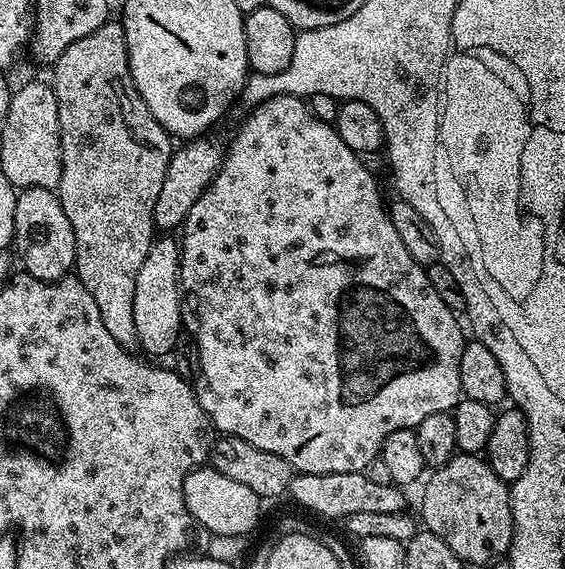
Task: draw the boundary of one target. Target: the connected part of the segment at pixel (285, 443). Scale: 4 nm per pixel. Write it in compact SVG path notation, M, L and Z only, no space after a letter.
M277 95L271 99L265 99L263 103L258 104L249 112L250 116L242 123L242 128L234 135L230 147L225 148L222 156L222 164L216 173L216 177L200 193L196 205L188 209L188 217L182 223L180 228L180 250L178 253L178 285L182 297L182 325L183 328L194 339L200 353L200 373L196 380L196 390L198 400L204 409L204 413L210 418L213 430L222 435L231 435L240 441L248 441L248 445L256 445L256 449L264 449L264 453L276 453L276 457L284 457L288 465L294 468L295 472L303 475L319 475L320 473L356 473L365 472L366 467L373 459L379 458L382 454L382 446L388 437L388 433L396 433L396 429L416 429L424 417L431 413L440 413L441 411L453 412L454 406L458 400L463 398L460 389L460 357L462 350L468 342L467 336L462 336L462 327L458 324L459 316L450 310L444 301L440 301L440 293L432 289L432 281L428 281L426 268L418 264L404 249L404 241L396 233L390 220L390 212L387 204L382 204L382 195L378 192L378 183L374 180L374 175L365 167L363 156L357 155L344 141L340 141L340 133L331 124L318 119L310 111L307 100L297 95Z

